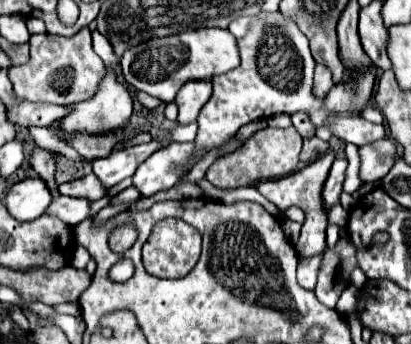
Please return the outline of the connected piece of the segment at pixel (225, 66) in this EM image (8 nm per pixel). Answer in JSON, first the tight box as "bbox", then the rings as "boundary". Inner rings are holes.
{"bbox":[121,28,241,100],"boundary":[[[203,28],[183,32],[167,38],[151,38],[133,46],[123,54],[121,68],[125,80],[141,92],[161,100],[173,100],[179,88],[189,80],[211,80],[217,74],[225,74],[241,64],[237,38],[229,30]]]}

